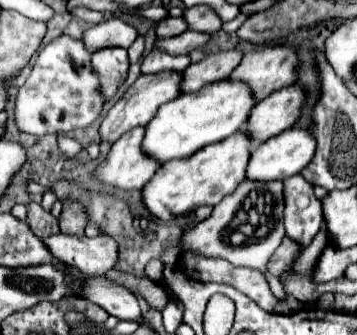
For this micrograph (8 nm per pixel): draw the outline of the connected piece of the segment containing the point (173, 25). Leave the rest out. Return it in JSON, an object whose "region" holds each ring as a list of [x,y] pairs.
{"region":[[[166,17],[158,23],[156,35],[160,37],[176,37],[188,29],[188,23],[184,23],[184,17]]]}

